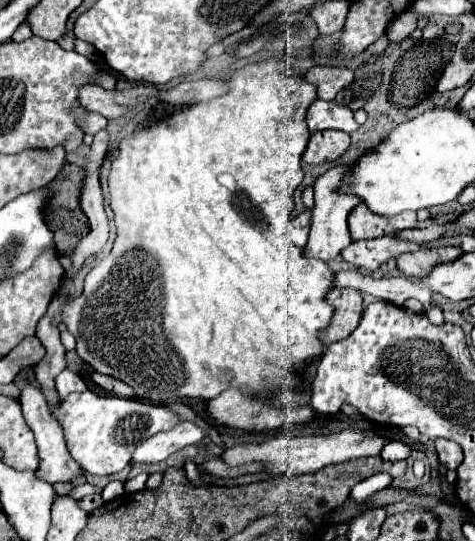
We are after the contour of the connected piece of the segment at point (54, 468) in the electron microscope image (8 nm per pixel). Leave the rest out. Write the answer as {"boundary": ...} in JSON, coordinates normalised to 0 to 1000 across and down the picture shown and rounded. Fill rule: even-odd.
{"boundary":[[[55,708],[42,730],[42,745],[46,745],[46,763],[51,774],[59,782],[59,789],[72,797],[76,804],[76,819],[80,819],[80,837],[84,837],[84,863],[76,871],[76,885],[97,889],[105,896],[114,893],[147,893],[156,885],[164,885],[173,878],[173,863],[147,845],[143,830],[139,830],[139,815],[131,804],[131,789],[118,782],[118,774],[109,774],[105,760],[101,760],[101,745],[93,726],[84,723],[84,715],[76,708]]]}

